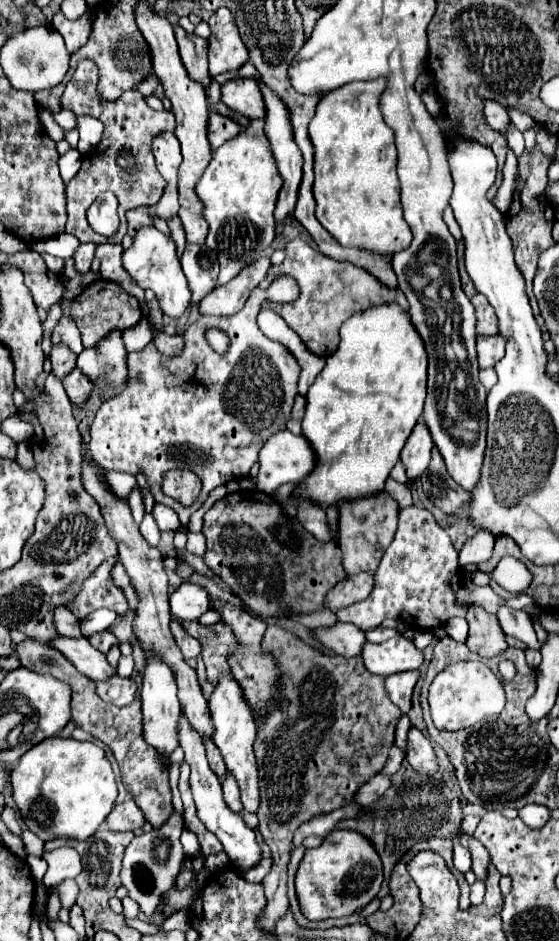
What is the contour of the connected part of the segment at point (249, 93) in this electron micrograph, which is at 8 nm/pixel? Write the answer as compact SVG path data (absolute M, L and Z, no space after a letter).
M230 79L222 85L222 103L248 117L248 119L264 119L266 107L260 91L260 83L256 79Z

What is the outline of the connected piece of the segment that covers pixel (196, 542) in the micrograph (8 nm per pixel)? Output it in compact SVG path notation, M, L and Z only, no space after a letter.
M188 533L188 545L186 545L186 551L192 553L192 555L198 555L198 557L204 557L206 553L206 539L202 533Z

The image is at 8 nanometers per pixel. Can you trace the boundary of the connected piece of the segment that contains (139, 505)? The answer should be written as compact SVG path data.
M138 485L134 487L134 491L128 497L128 505L130 505L130 511L132 511L134 521L140 523L142 517L144 517L144 499L142 499L142 489Z

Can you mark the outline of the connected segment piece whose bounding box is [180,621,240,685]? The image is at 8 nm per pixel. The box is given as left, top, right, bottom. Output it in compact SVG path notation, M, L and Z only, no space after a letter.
M180 621L180 625L202 639L204 643L204 665L206 665L206 677L212 685L218 683L220 675L228 675L228 655L240 645L236 639L232 639L232 627L228 623L214 623L214 625L202 625L198 621Z

